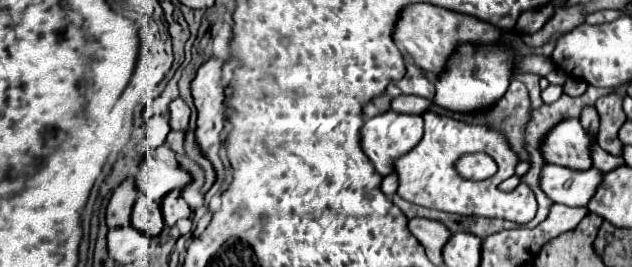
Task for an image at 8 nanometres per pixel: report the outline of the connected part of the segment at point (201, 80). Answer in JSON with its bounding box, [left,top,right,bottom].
[191,60,225,182]

